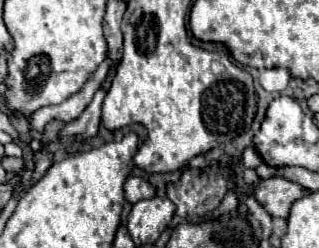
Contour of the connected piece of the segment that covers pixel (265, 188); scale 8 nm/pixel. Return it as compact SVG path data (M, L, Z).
M273 176L267 180L259 180L253 186L253 198L267 210L269 216L287 218L291 204L303 198L303 188L291 180Z

